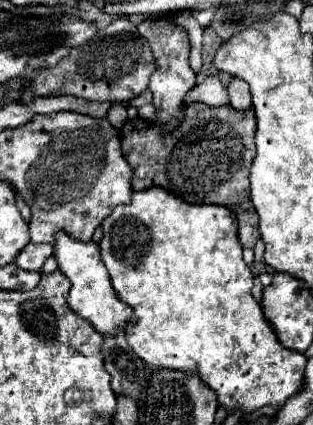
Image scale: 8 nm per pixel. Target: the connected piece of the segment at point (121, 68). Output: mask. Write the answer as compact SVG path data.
M117 18L111 26L99 30L89 42L71 50L55 68L41 70L37 80L31 82L35 96L71 94L91 102L125 102L139 96L153 74L155 60L147 40L137 32L137 26L129 18Z

